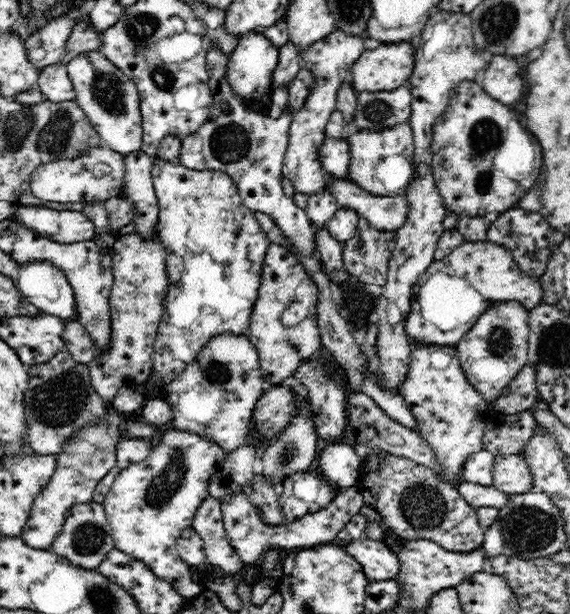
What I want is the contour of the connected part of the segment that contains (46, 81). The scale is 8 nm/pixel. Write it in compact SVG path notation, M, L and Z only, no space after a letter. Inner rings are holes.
M56 63L40 69L36 88L42 91L46 101L74 101L76 98L73 82L70 80L66 65Z

